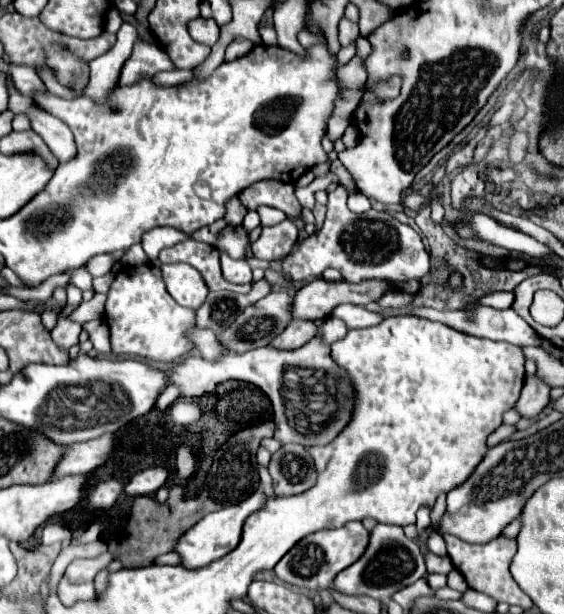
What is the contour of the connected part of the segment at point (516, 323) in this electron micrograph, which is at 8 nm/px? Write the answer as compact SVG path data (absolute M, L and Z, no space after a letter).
M412 308L410 314L426 316L430 320L444 322L464 334L488 338L494 342L510 342L514 346L538 346L538 334L512 310L476 308L474 320L468 320L464 312L438 312L430 308Z

